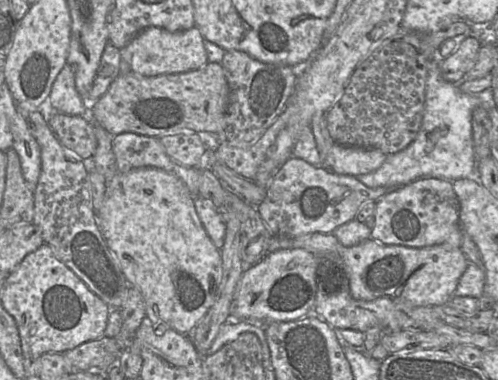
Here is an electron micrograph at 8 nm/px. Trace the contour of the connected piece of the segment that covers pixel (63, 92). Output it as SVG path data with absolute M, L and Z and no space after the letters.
M68 64L58 73L47 100L55 111L68 115L88 115L83 98L75 86L74 70Z

